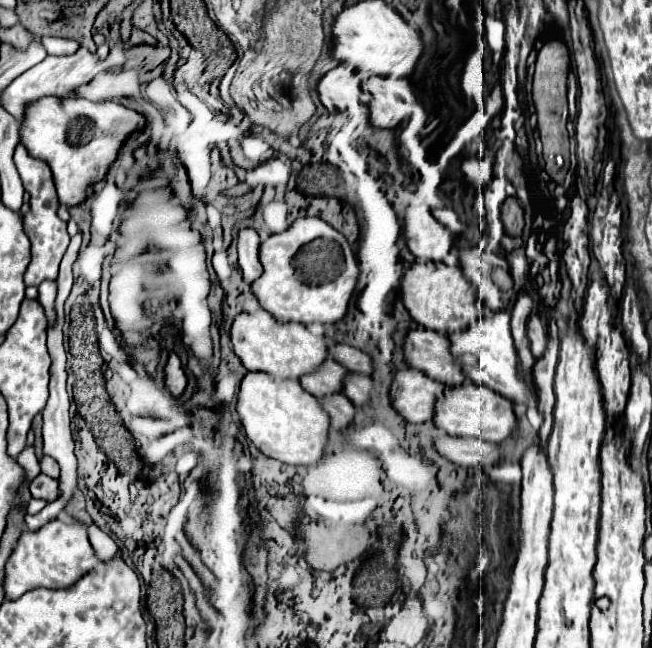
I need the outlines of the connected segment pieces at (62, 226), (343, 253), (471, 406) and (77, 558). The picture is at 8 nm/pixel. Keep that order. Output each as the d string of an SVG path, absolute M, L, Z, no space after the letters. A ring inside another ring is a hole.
M18 141L18 145L16 145L14 163L16 163L16 169L22 177L24 189L30 193L30 213L26 213L26 217L24 217L24 233L28 235L28 239L32 243L32 261L26 269L24 283L38 287L46 279L56 279L56 273L58 273L60 261L68 249L70 237L66 231L66 223L56 213L58 211L58 197L56 197L54 179L52 179L52 171L48 167L48 163L42 159L34 159L22 141Z
M318 217L298 219L288 231L272 235L268 241L260 245L260 261L264 265L264 273L260 279L254 281L252 289L262 307L274 313L278 321L304 323L312 335L325 335L322 323L338 323L346 317L350 297L356 291L360 277L360 259L346 241L346 237L326 221ZM306 243L316 243L314 247L316 277L298 277L294 269L294 257Z
M464 381L464 385L450 387L444 393L436 407L434 423L438 425L438 429L452 437L476 437L482 441L502 443L512 435L516 427L516 415L512 403L506 397L500 397L500 393L494 393L492 389L476 385L472 381Z
M60 519L46 523L40 531L32 533L26 531L14 553L6 563L6 577L4 577L4 591L6 599L18 599L26 591L34 587L48 587L48 589L66 589L72 587L82 575L96 569L98 557L92 551L92 545L86 537L86 529L80 523L66 525Z

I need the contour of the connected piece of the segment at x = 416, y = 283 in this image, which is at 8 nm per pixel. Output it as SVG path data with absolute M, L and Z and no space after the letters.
M416 263L406 271L402 279L402 297L404 305L410 311L412 319L426 329L438 333L454 333L468 329L472 317L480 317L480 299L476 287L464 277L460 267L448 267L444 263Z

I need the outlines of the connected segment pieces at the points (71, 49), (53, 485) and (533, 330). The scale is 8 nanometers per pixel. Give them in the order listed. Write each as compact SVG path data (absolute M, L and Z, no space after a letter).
M44 37L44 49L50 55L72 55L78 51L78 43L72 39L60 39L60 37Z
M40 473L38 477L32 479L30 483L30 493L34 499L44 499L44 501L54 501L58 497L58 481L46 477Z
M532 315L528 321L528 339L530 339L530 349L534 359L540 359L540 353L544 353L548 345L548 331L546 323L540 319L540 315Z

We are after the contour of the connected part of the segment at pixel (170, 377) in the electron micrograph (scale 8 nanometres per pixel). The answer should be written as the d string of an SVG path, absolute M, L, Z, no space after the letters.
M170 353L168 365L166 365L166 385L174 397L178 397L186 387L186 375L182 371L178 355L174 355L174 353Z

